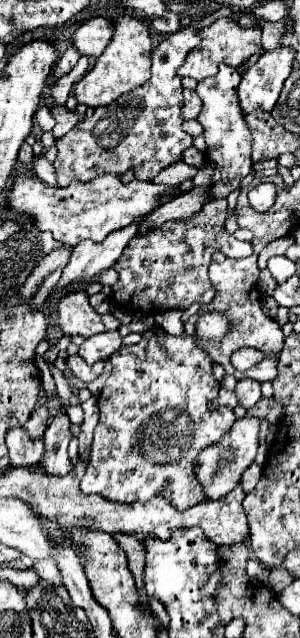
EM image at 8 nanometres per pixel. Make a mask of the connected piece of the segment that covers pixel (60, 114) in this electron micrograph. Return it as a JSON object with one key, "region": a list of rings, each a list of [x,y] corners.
{"region":[[[64,105],[52,107],[52,113],[54,113],[54,119],[56,119],[56,127],[54,127],[54,137],[56,139],[64,137],[78,123],[76,111],[68,111]]]}

